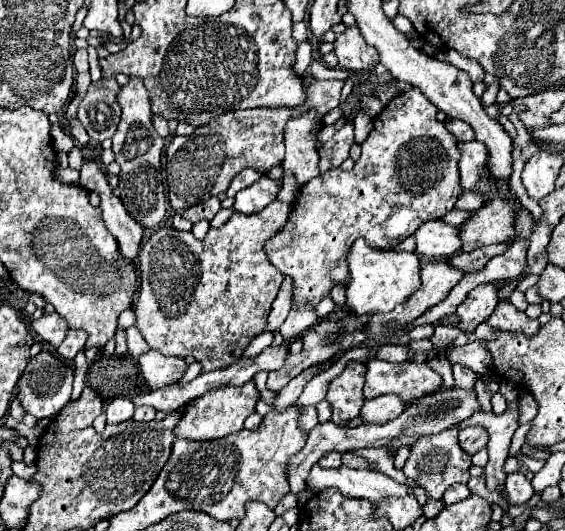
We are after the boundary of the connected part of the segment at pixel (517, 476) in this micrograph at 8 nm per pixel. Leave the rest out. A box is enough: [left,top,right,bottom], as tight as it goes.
[506,472,534,504]

